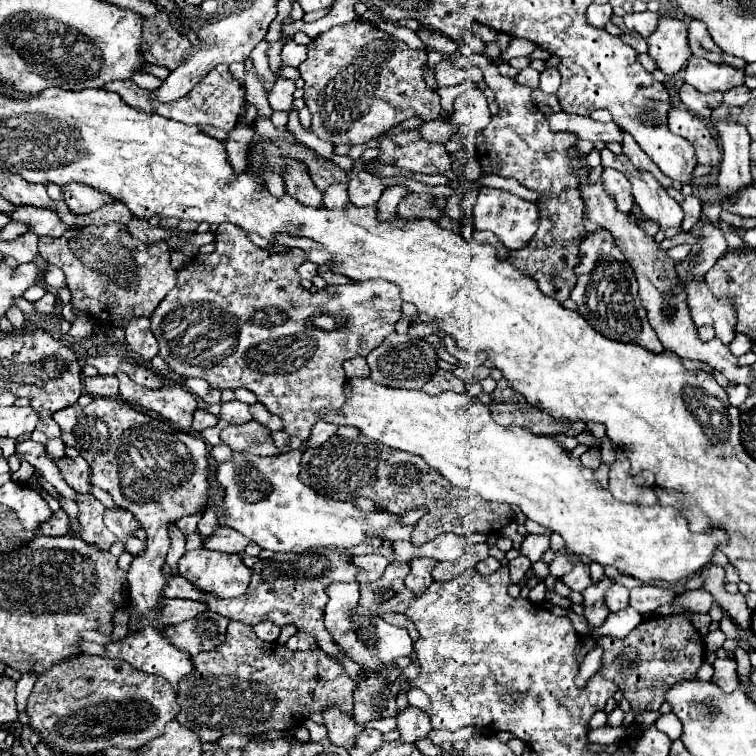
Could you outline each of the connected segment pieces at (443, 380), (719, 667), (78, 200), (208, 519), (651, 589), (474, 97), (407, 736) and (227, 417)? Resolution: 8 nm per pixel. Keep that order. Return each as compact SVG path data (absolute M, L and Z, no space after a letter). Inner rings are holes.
M438 369L436 375L432 375L432 379L424 385L424 391L428 395L438 395L440 391L454 391L454 393L464 393L466 385L454 377L450 371L442 371Z
M716 659L712 667L714 667L712 683L716 683L722 691L732 693L740 687L740 679L736 673L736 659Z
M72 183L72 187L62 187L62 191L64 191L64 201L78 215L84 215L100 207L102 195L88 187L80 187L80 183Z
M210 507L210 509L204 511L204 515L202 515L200 523L198 523L198 529L202 533L202 539L206 539L208 535L212 535L220 527L218 517L220 517L220 509L218 507Z
M640 585L630 591L630 605L640 613L652 613L664 603L672 603L676 599L676 593L666 587L656 585Z
M472 83L458 99L456 99L456 111L450 115L450 121L454 125L466 125L472 131L480 131L490 121L488 101L486 95L478 89L476 83Z
M408 705L404 711L398 713L398 729L400 729L402 741L414 743L428 735L428 731L432 729L432 723L430 723L430 717L422 709Z
M240 401L222 403L220 415L222 415L224 421L236 423L236 425L242 425L242 423L252 421L252 415L250 415L250 411L248 411L248 405L246 405L246 403L240 403Z

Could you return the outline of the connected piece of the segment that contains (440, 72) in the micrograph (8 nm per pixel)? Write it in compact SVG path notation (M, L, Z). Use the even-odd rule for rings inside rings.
M444 59L444 61L436 67L434 75L436 75L436 83L438 83L438 87L458 85L458 83L462 83L462 81L466 79L466 73L464 73L462 69L458 69L458 67L452 67L452 63L450 63L448 59Z

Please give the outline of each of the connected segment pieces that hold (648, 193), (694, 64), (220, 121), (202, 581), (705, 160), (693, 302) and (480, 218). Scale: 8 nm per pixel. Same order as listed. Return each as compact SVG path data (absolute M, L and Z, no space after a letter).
M602 149L600 155L604 167L614 167L628 177L628 181L632 183L632 195L648 219L656 221L662 231L672 227L680 231L682 211L678 201L668 197L668 193L656 183L656 179L650 173L636 171L632 163L626 159L626 155L614 155L608 149Z
M692 57L684 73L686 73L684 83L692 85L700 93L714 93L714 91L724 93L744 83L744 71L738 71L730 65L714 65L700 57Z
M220 65L214 67L196 87L194 91L190 91L186 97L178 99L174 105L160 105L154 103L154 109L166 109L166 111L158 111L160 115L174 119L174 121L182 121L186 125L212 125L212 127L220 127L224 131L230 131L238 119L240 113L240 105L242 105L242 83L238 79L234 79L234 75L228 71L228 65Z
M194 549L184 553L184 559L180 559L180 575L192 581L202 591L208 591L216 597L240 597L244 595L250 583L250 569L242 563L240 555L228 555L204 549Z
M670 109L668 113L668 127L688 139L694 145L696 151L696 161L700 165L710 165L716 167L720 163L720 147L716 143L716 139L712 137L706 121L696 119L696 115L692 115L688 109Z
M692 283L692 287L688 287L686 293L688 293L688 309L690 309L694 325L698 329L714 327L716 337L724 345L730 345L730 341L736 335L734 331L736 313L732 311L732 303L728 303L728 299L718 301L710 293L706 283Z
M482 187L476 199L476 217L474 217L474 229L482 231L488 229L492 231L508 249L520 249L524 247L532 235L538 229L538 221L540 221L540 213L538 207L530 201L520 199L518 195L512 195L504 189L492 189L492 187Z

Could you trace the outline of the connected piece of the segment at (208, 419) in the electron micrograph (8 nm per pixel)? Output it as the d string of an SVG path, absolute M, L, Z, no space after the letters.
M198 409L196 413L194 413L194 421L192 421L192 425L190 425L190 431L192 433L202 433L204 429L208 429L208 427L214 427L218 421L216 421L216 417L212 415L212 413L208 413L208 411L204 411L204 409Z

